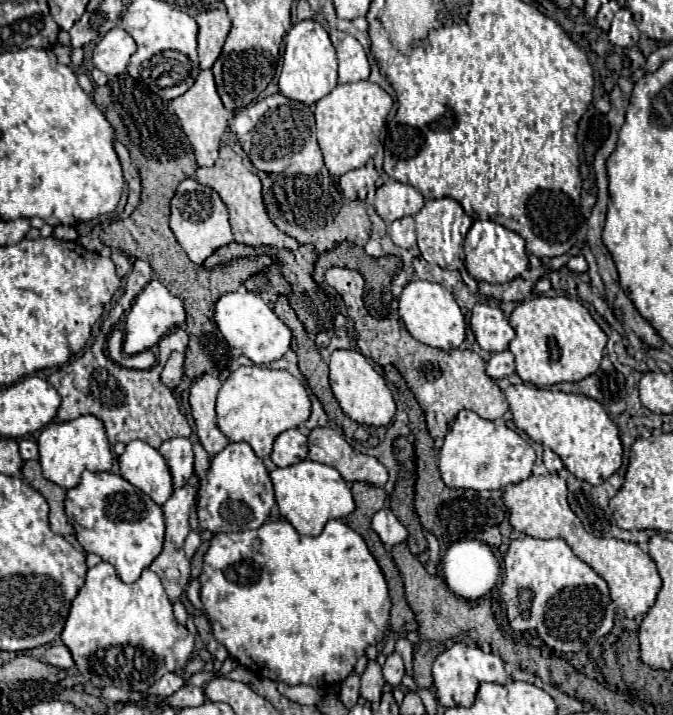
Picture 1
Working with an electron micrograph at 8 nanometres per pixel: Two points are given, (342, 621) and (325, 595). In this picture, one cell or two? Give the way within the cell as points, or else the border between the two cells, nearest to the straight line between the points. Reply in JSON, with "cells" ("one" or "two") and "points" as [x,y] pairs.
{"cells":"one","points":[[342,618]]}

